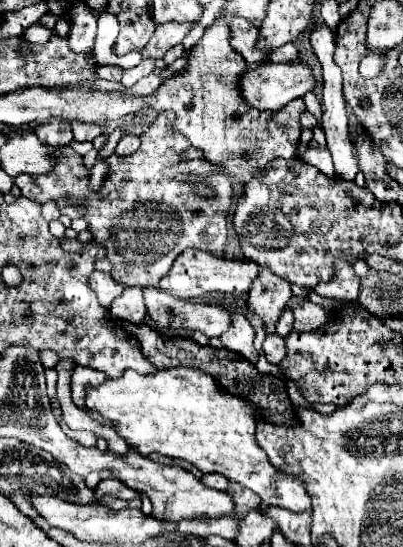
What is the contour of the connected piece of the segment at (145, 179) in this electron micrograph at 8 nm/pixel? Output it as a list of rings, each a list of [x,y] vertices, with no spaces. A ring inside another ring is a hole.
[[[163,111],[149,129],[140,135],[142,147],[127,157],[110,157],[108,181],[104,181],[98,193],[88,191],[88,173],[82,165],[82,155],[66,149],[64,157],[56,161],[56,171],[46,175],[18,175],[16,185],[20,195],[36,199],[38,203],[64,199],[80,201],[86,205],[84,219],[94,239],[102,243],[112,261],[112,277],[124,287],[148,287],[158,285],[162,275],[170,269],[174,259],[186,249],[202,249],[212,255],[222,257],[226,247],[226,217],[232,207],[234,189],[228,177],[216,175],[212,189],[216,197],[204,199],[192,191],[192,185],[164,179],[164,167],[182,161],[180,153],[190,147],[190,143],[180,133],[172,131],[175,119],[173,111]]]

